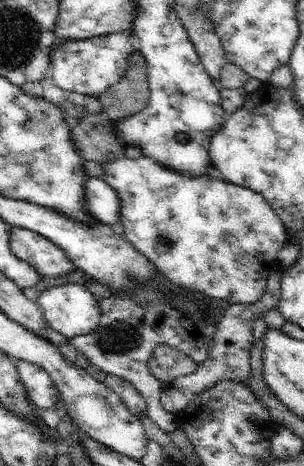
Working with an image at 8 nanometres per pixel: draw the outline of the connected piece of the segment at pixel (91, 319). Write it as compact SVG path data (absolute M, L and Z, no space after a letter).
M80 284L54 286L44 290L37 304L49 327L68 340L91 334L100 321L99 302Z

